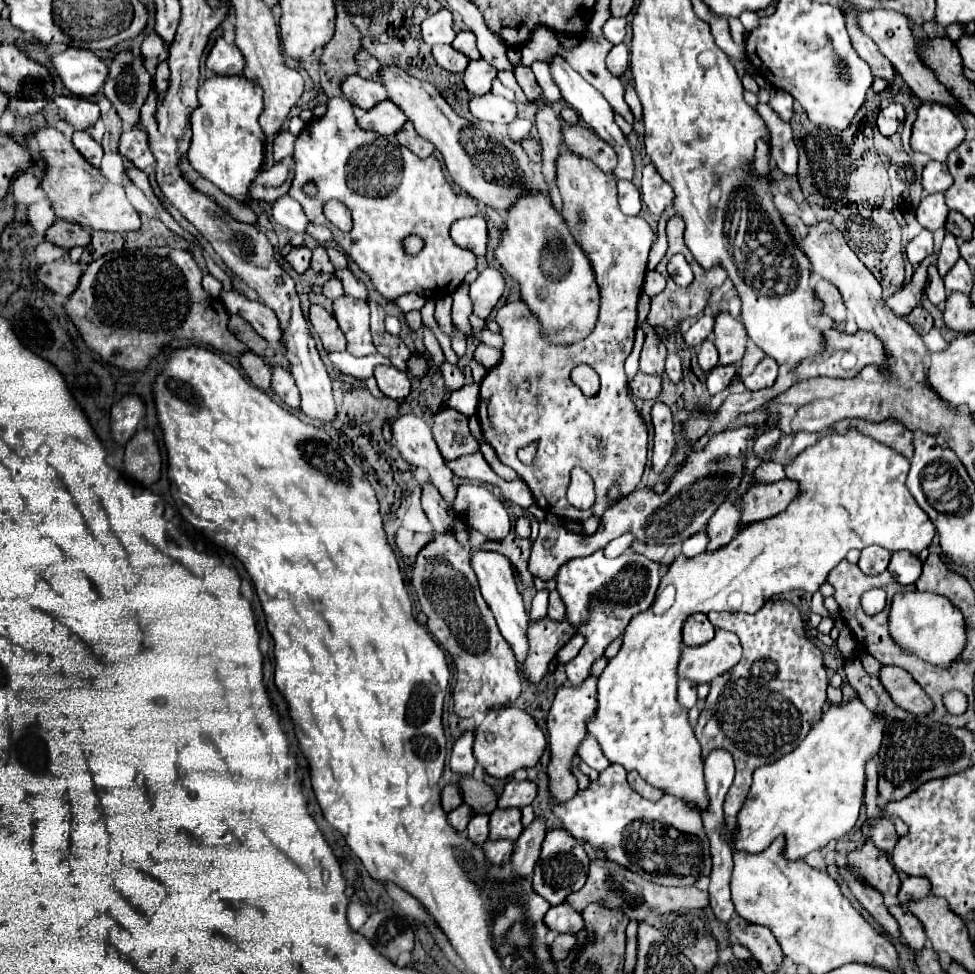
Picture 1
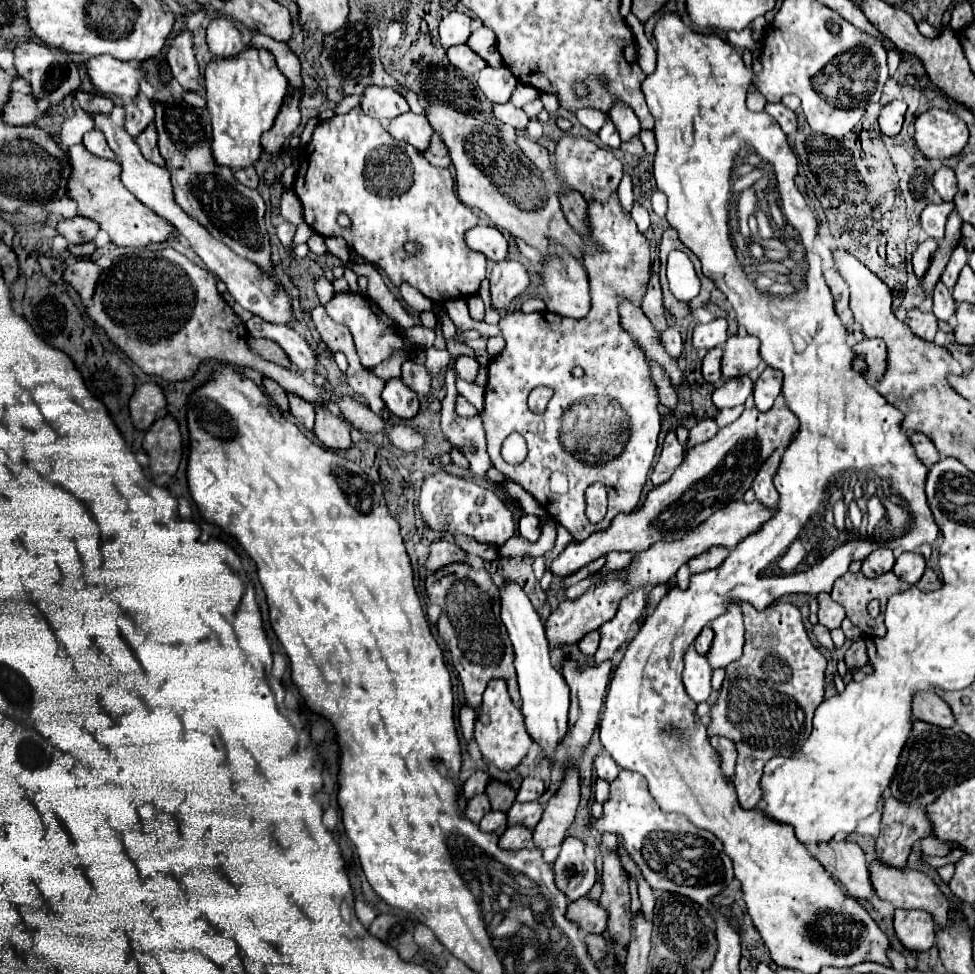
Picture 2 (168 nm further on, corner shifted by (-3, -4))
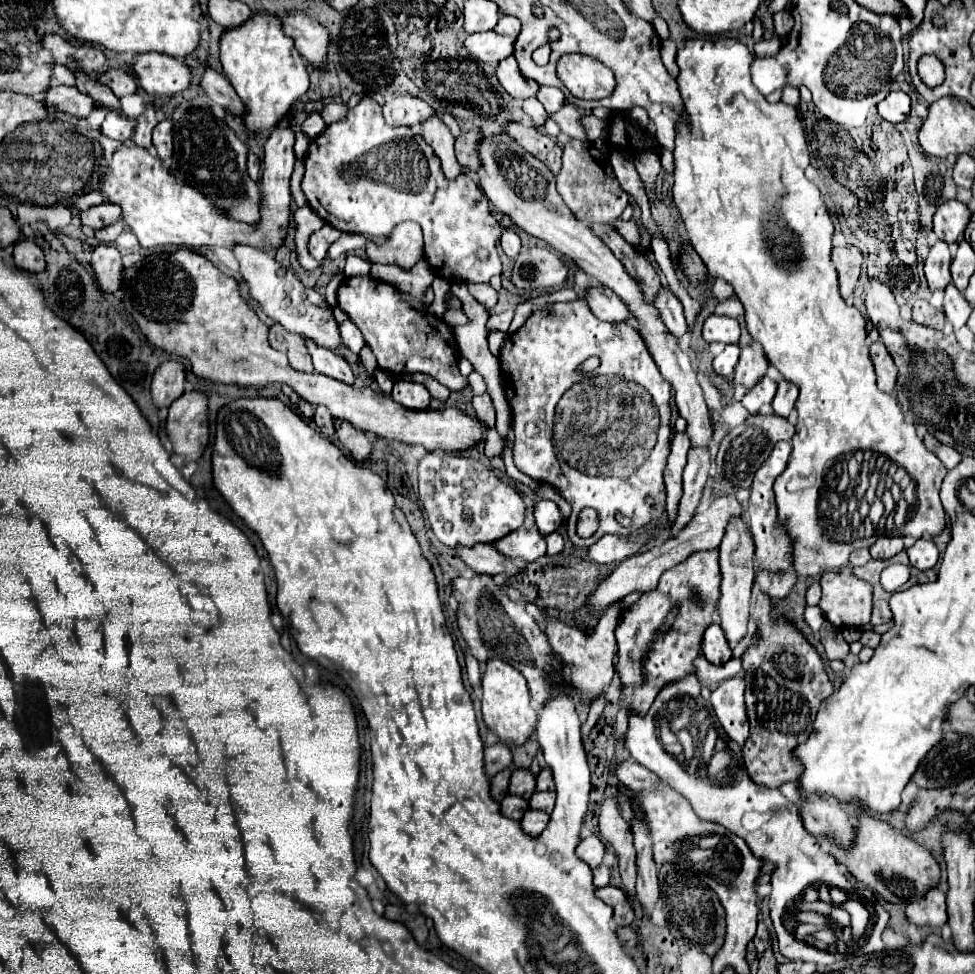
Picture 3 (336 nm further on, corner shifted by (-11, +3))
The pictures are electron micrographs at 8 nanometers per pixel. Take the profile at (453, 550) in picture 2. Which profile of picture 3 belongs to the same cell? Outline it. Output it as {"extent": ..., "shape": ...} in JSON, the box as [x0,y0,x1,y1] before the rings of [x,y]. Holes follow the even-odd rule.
{"extent":[457,543,519,575],"shape":[[[479,543],[473,547],[465,547],[459,545],[457,547],[457,555],[465,561],[467,567],[471,567],[477,573],[489,573],[489,575],[497,575],[497,573],[507,573],[507,575],[515,575],[519,573],[519,565],[505,559],[497,549],[493,549],[491,545]]]}

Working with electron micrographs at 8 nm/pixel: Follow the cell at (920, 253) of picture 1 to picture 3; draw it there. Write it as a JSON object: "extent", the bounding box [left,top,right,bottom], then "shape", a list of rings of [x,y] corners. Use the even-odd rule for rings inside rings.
{"extent":[925,241,951,289],"shape":[[[937,241],[927,259],[925,259],[925,277],[929,283],[929,289],[943,289],[947,287],[947,283],[951,281],[951,273],[949,273],[949,263],[951,263],[951,255],[949,255],[949,247],[945,241]]]}

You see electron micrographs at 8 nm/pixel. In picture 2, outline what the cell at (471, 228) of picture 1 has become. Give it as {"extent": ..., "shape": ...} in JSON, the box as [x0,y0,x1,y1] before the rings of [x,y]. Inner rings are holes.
{"extent":[465,224,507,262],"shape":[[[477,224],[465,234],[465,240],[473,250],[483,252],[493,262],[501,262],[507,258],[507,240],[495,226]]]}

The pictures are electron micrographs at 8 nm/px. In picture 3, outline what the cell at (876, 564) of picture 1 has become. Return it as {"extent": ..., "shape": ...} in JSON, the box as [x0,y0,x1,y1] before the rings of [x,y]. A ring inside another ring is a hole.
{"extent":[871,537,903,559],"shape":[[[881,537],[877,539],[877,543],[871,547],[871,557],[873,559],[891,559],[895,557],[899,551],[903,551],[903,539],[901,537]]]}

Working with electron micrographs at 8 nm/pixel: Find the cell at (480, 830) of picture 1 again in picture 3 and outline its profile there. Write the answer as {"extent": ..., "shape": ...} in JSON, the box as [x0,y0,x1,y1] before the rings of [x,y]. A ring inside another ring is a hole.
{"extent":[501,795,527,821],"shape":[[[505,795],[501,801],[501,815],[519,821],[523,817],[523,813],[527,811],[527,801],[521,797],[513,797],[513,795]]]}

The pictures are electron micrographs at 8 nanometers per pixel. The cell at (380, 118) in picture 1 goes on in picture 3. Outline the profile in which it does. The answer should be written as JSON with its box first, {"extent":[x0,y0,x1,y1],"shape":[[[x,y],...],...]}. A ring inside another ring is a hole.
{"extent":[421,115,463,177],"shape":[[[433,115],[421,123],[421,135],[435,149],[435,155],[441,159],[445,177],[457,177],[463,171],[463,167],[457,165],[457,159],[453,153],[455,137],[447,129],[447,125],[437,115]]]}

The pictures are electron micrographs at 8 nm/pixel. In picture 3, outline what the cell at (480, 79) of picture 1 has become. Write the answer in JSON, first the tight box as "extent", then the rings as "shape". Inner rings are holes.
{"extent":[497,57,539,99],"shape":[[[507,57],[503,59],[499,65],[497,65],[497,79],[501,83],[501,87],[511,95],[511,97],[517,97],[517,99],[527,99],[527,97],[533,97],[539,89],[539,85],[535,81],[527,81],[521,73],[519,73],[519,67],[517,67],[517,61],[515,57]]]}

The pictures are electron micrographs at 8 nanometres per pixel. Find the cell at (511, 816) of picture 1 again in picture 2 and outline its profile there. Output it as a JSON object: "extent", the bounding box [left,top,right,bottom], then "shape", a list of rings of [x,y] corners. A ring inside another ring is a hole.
{"extent":[507,802,543,828],"shape":[[[515,802],[511,806],[511,810],[507,812],[507,820],[509,820],[509,826],[513,824],[525,824],[527,828],[535,828],[537,822],[541,820],[543,816],[543,806],[539,802],[527,802],[527,804],[521,804],[521,802]]]}

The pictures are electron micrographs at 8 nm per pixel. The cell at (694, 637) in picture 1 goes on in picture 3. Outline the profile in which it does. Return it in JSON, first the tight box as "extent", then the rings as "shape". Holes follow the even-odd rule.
{"extent":[703,625,731,665],"shape":[[[709,625],[703,633],[703,655],[715,663],[715,665],[721,665],[721,663],[727,663],[731,659],[731,647],[723,635],[723,629],[719,625]]]}

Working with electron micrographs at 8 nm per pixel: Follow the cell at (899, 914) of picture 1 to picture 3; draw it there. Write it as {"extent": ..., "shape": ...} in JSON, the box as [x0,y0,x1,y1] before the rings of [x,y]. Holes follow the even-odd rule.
{"extent":[905,889,947,929],"shape":[[[931,889],[919,901],[909,903],[905,909],[907,921],[917,927],[933,927],[941,929],[947,921],[945,893],[941,889]]]}

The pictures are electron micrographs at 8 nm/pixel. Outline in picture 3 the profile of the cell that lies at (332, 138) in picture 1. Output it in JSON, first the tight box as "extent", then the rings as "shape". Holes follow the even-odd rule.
{"extent":[303,97,501,283],"shape":[[[363,97],[357,107],[347,111],[347,117],[331,123],[321,135],[317,135],[305,157],[305,177],[303,193],[309,201],[309,207],[331,227],[361,229],[345,231],[359,233],[365,237],[391,237],[397,223],[415,221],[421,225],[425,235],[425,259],[431,271],[445,281],[459,283],[489,283],[493,275],[501,275],[501,261],[495,249],[495,243],[501,235],[501,227],[489,211],[489,201],[485,199],[479,185],[465,173],[455,179],[447,179],[441,169],[439,157],[423,141],[421,135],[413,133],[407,127],[391,127],[383,121],[381,105],[369,97]],[[477,249],[487,249],[489,257],[479,259]]]}

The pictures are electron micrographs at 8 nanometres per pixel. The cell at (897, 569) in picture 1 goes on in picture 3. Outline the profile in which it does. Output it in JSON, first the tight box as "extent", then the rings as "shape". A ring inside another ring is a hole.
{"extent":[907,539,939,569],"shape":[[[917,539],[915,545],[911,545],[907,549],[909,561],[915,569],[933,569],[937,559],[939,559],[939,549],[935,547],[935,543],[931,539]]]}

